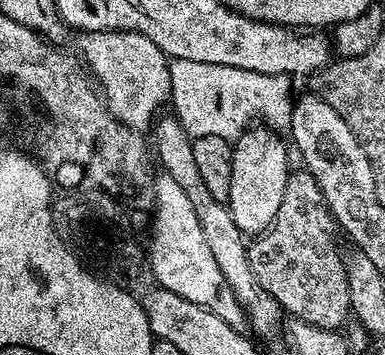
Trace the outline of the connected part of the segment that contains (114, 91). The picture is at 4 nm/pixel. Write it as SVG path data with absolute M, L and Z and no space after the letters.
M127 30L79 33L77 53L100 87L106 106L128 128L139 132L155 125L162 105L171 101L170 62L148 36Z

